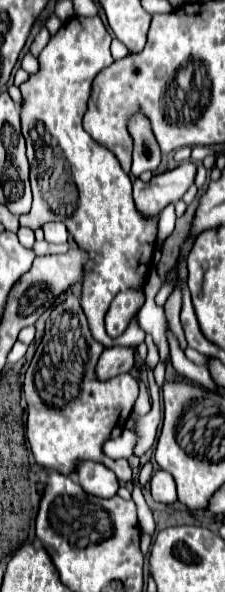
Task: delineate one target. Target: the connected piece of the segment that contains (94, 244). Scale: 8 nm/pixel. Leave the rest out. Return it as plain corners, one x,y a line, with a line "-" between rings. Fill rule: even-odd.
73,16
41,50
37,58
39,70
19,86
23,96
21,132
27,142
33,188
33,208
29,214
23,214
19,222
31,230
41,228
49,220
59,220
67,226
79,248
93,256
89,274
83,280
81,296
81,306
93,338
107,348
117,344
135,348
146,336
135,318
121,336
111,338
105,332
103,316
117,292
145,284
155,248
157,218
139,218
131,196
129,176
121,170
119,160
115,160
103,144
95,142
81,124
95,76
113,64
109,46
111,34
99,16
-
69,172
75,182
75,210
69,210

